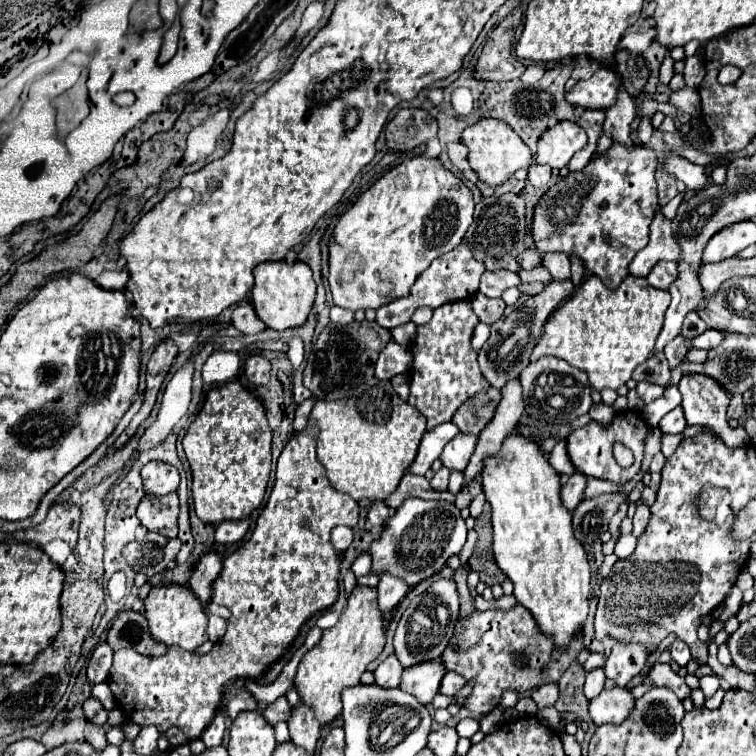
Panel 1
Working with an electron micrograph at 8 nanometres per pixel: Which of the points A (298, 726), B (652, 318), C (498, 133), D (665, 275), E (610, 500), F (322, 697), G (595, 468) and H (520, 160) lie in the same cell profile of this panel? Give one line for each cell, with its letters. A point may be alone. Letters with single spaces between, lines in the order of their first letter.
A
B
C H
D
E
F
G

